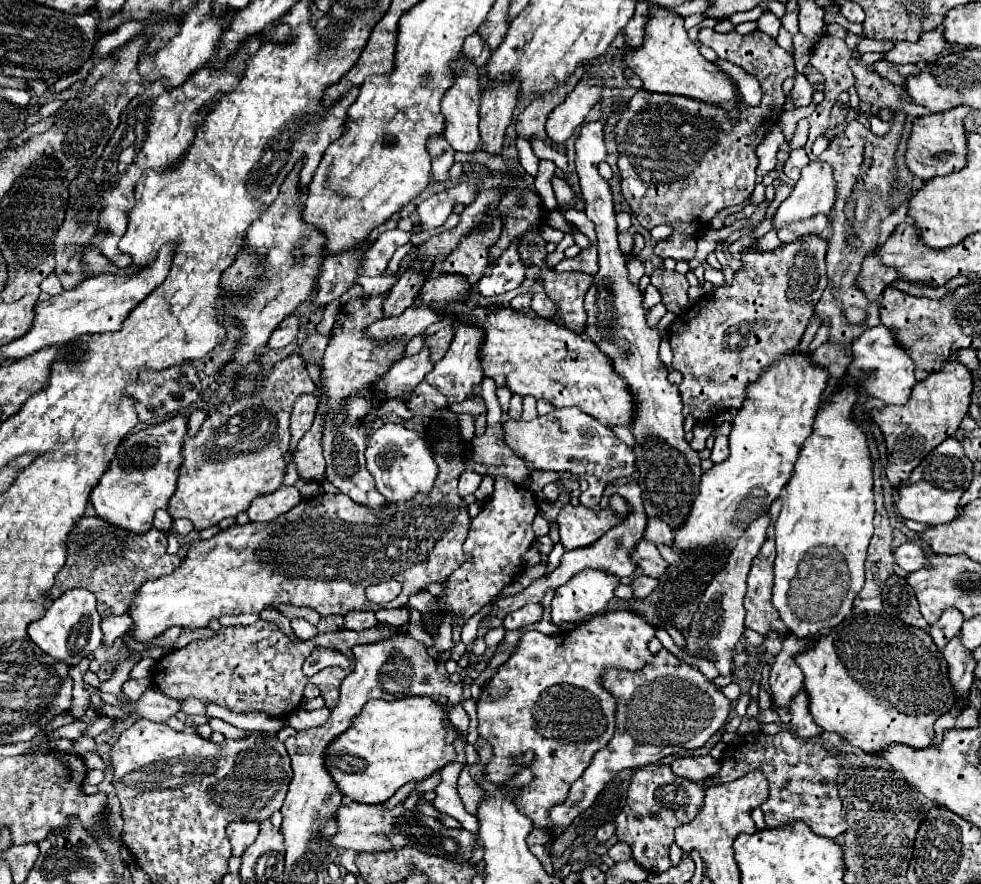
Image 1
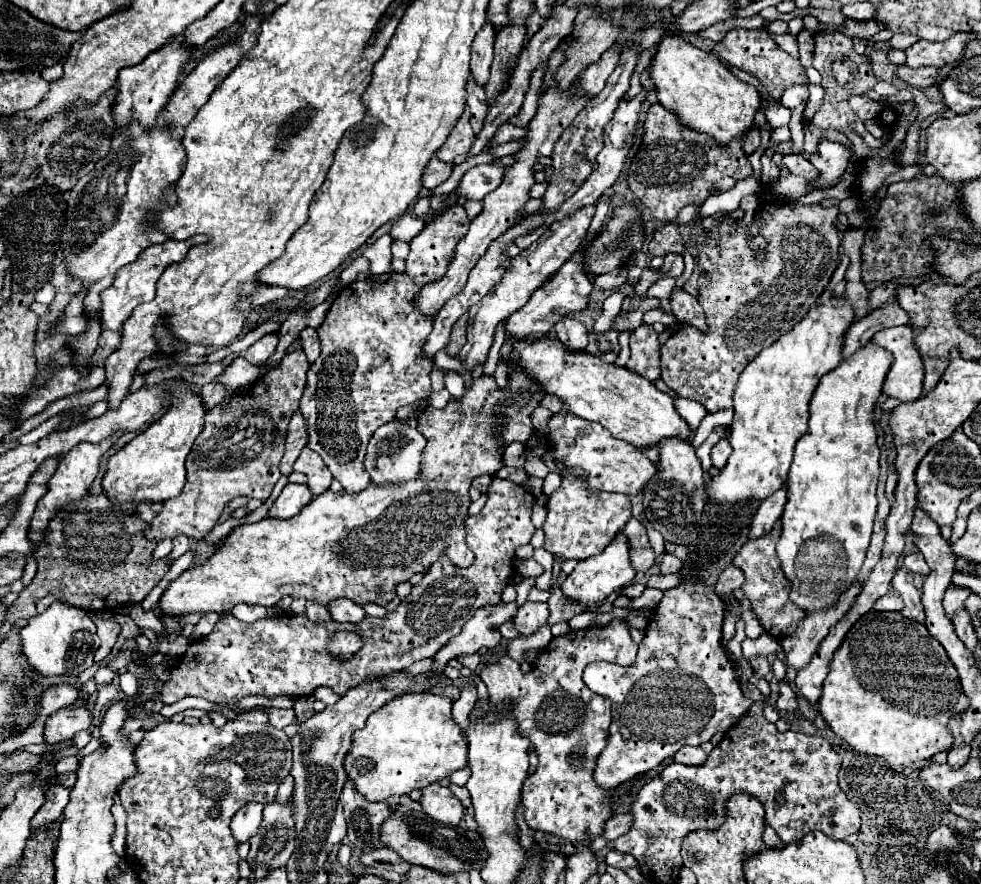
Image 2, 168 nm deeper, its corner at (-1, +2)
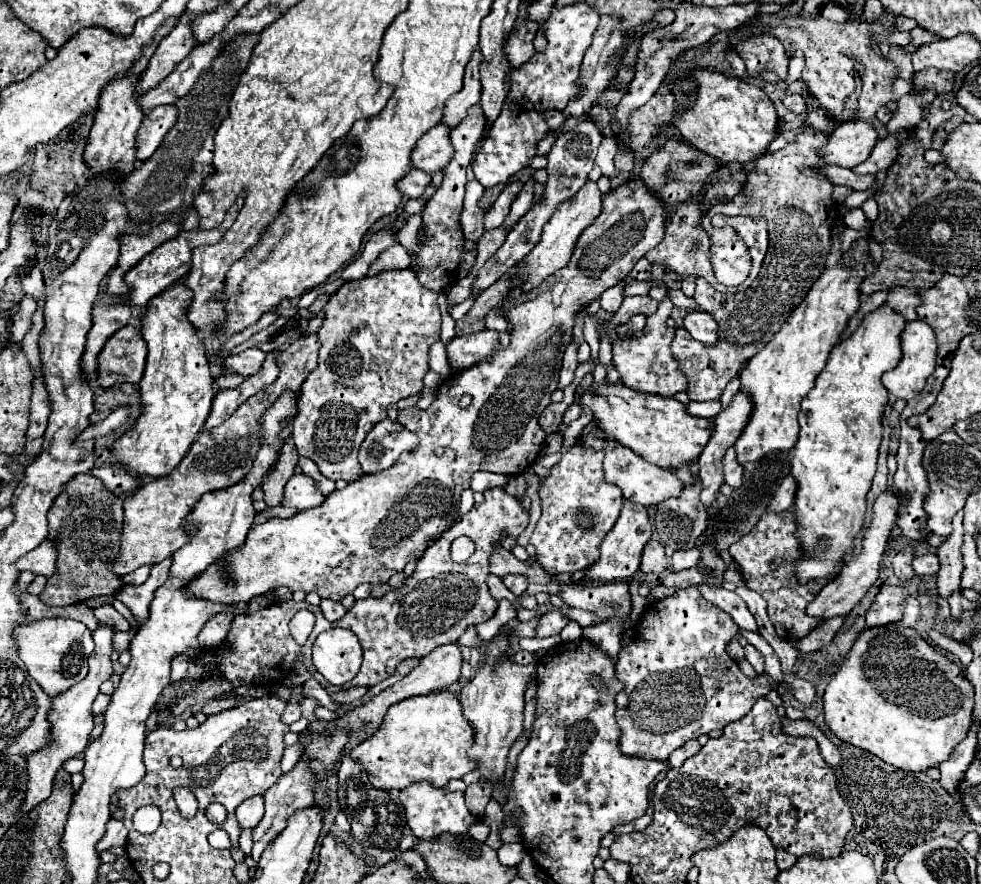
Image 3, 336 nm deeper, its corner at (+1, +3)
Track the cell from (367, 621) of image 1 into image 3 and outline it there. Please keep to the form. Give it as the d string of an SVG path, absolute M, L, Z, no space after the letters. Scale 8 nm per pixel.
M322 599L320 609L322 609L322 613L324 613L324 617L328 621L338 621L338 619L342 619L346 615L346 609L342 607L342 603L332 601L332 599Z

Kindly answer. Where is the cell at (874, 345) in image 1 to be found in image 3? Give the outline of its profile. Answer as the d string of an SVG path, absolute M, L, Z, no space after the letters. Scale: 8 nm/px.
M920 319L906 323L906 329L902 333L902 353L904 353L902 361L898 363L896 369L882 375L882 383L888 389L888 393L892 393L896 399L908 401L924 389L926 379L934 373L934 367L936 367L936 335L934 335L934 329Z

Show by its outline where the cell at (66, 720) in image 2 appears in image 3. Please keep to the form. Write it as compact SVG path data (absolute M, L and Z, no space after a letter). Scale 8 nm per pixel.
M98 625L96 631L92 631L92 639L96 643L96 649L90 655L90 671L86 675L84 681L80 681L78 685L70 687L70 691L54 697L54 709L50 713L50 723L52 723L52 743L48 743L42 751L32 753L28 757L28 773L30 773L30 781L28 781L28 791L26 791L26 799L22 803L22 815L28 813L32 807L36 807L40 801L48 799L50 791L52 791L52 781L56 771L62 767L62 763L70 757L76 757L78 753L84 751L84 747L88 745L90 739L90 731L94 727L94 717L92 717L92 703L98 695L100 683L104 683L106 679L110 679L112 675L112 637L114 637L114 627L110 625Z

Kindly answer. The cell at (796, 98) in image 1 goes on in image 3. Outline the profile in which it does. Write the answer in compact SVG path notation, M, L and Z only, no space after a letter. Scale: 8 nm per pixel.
M786 95L784 99L782 99L782 105L788 109L788 111L792 111L792 113L806 113L806 103L804 103L804 99L800 97L800 95Z

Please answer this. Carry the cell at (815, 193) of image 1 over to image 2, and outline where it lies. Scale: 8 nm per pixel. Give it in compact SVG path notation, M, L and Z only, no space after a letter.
M822 140L818 150L810 156L810 162L814 164L814 168L820 174L818 180L826 184L836 184L842 178L842 174L846 172L850 158L852 154L848 148L844 148L844 144Z

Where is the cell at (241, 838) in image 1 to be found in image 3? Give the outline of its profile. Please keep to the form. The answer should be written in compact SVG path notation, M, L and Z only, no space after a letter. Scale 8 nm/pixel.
M254 795L246 801L242 801L236 809L236 817L238 817L238 823L242 829L252 829L260 823L262 819L262 811L264 811L264 799L262 795Z

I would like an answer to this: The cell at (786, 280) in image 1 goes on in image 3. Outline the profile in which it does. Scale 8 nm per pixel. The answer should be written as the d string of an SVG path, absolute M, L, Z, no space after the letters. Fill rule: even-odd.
M802 129L796 137L796 141L788 143L784 149L776 153L766 153L756 161L756 167L748 173L748 179L738 193L738 213L750 215L750 217L764 217L770 227L770 249L764 259L764 267L754 279L754 283L742 291L742 293L718 293L706 279L696 279L696 293L694 301L710 313L718 323L718 341L714 347L702 345L686 329L678 329L676 337L672 341L672 353L688 379L688 397L692 401L714 401L720 399L724 387L730 379L738 375L738 369L744 361L754 357L768 341L770 337L780 331L788 315L794 311L794 307L806 297L814 281L820 277L820 273L826 267L826 257L830 251L830 229L836 223L838 211L832 201L832 183L816 173L820 167L824 167L822 157L818 155L818 149L826 145L826 139L830 137L828 131L816 131L816 129ZM802 169L812 169L814 173L806 175Z

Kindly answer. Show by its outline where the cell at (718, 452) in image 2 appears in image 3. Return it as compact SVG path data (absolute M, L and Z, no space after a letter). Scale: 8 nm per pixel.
M730 447L724 455L724 477L726 477L726 483L734 489L738 489L742 485L742 477L744 477L744 469L742 465L738 463L736 459L736 451Z

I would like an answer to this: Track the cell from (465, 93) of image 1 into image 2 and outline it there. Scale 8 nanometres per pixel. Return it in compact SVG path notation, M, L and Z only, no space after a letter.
M464 110L464 114L458 118L456 128L450 132L450 136L446 138L442 148L436 152L436 156L444 162L454 162L454 158L468 154L474 140L476 140L476 136L474 136L470 120L468 120L468 110Z

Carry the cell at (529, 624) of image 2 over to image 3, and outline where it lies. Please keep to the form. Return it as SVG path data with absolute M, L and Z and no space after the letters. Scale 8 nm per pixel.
M548 611L548 613L540 619L540 623L538 623L538 627L536 627L536 635L538 635L538 637L558 635L558 633L566 627L568 621L570 621L570 619L568 619L564 613L560 613L560 611Z

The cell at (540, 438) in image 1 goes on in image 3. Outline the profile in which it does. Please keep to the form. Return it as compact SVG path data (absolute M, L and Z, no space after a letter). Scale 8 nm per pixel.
M592 435L586 437L584 441L586 447L592 449L600 449L604 451L604 473L606 473L606 481L614 483L620 487L622 495L632 501L632 503L640 503L640 505L658 505L670 497L676 497L678 493L682 493L684 483L668 469L656 467L648 461L644 461L640 455L636 455L632 449L620 445L618 441L602 441L602 439L594 439Z

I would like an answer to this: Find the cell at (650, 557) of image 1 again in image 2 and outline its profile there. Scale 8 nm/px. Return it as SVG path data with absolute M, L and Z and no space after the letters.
M664 554L660 558L660 574L674 574L680 570L680 566L682 566L682 562L672 554Z

